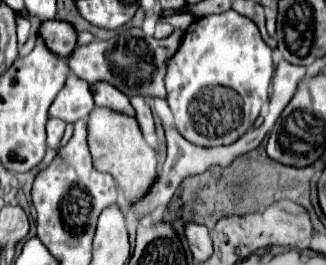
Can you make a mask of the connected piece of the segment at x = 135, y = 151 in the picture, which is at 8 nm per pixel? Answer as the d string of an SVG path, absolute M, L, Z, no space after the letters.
M94 108L92 116L88 116L88 144L96 170L114 176L128 206L134 206L140 198L144 198L158 180L156 152L146 144L136 118L112 112L108 108Z

